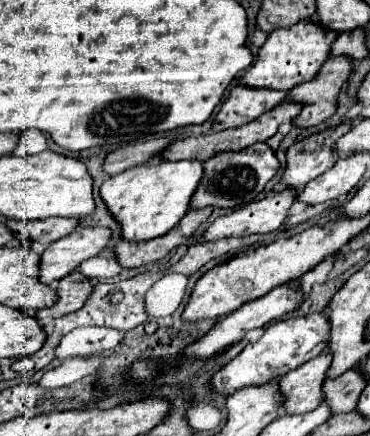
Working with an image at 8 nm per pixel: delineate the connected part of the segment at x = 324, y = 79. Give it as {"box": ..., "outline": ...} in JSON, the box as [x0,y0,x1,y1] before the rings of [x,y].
{"box":[291,57,351,127],"outline":[[[331,57],[331,61],[323,65],[315,81],[307,81],[307,85],[297,85],[291,91],[291,101],[303,103],[303,109],[295,117],[295,125],[311,127],[329,119],[337,111],[337,97],[341,93],[341,87],[349,81],[351,71],[351,59]]]}

